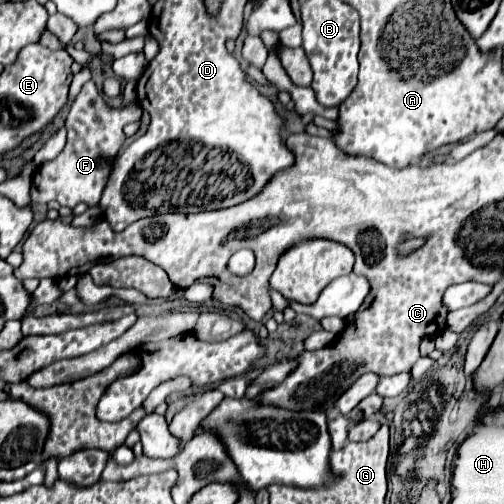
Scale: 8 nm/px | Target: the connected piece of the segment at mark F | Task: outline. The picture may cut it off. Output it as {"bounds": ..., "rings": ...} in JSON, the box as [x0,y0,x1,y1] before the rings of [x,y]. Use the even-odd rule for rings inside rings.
{"bounds":[32,81,142,209],"rings":[[[88,81],[68,113],[66,147],[56,159],[44,163],[34,171],[32,203],[48,203],[52,199],[58,199],[60,205],[66,205],[70,209],[74,209],[78,203],[86,203],[90,207],[98,205],[110,175],[110,165],[126,141],[122,129],[126,123],[138,121],[140,117],[142,117],[142,109],[138,103],[132,103],[122,109],[106,107],[106,103],[100,99],[94,81]]]}

